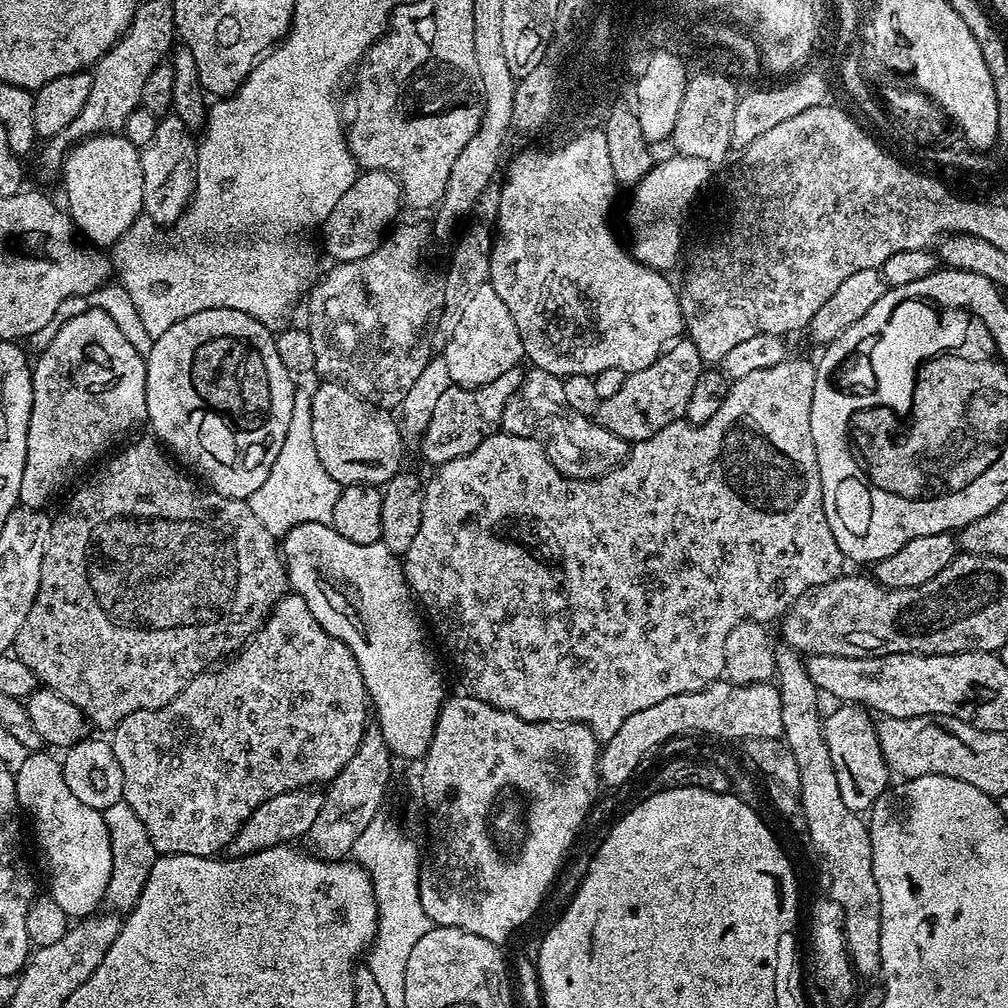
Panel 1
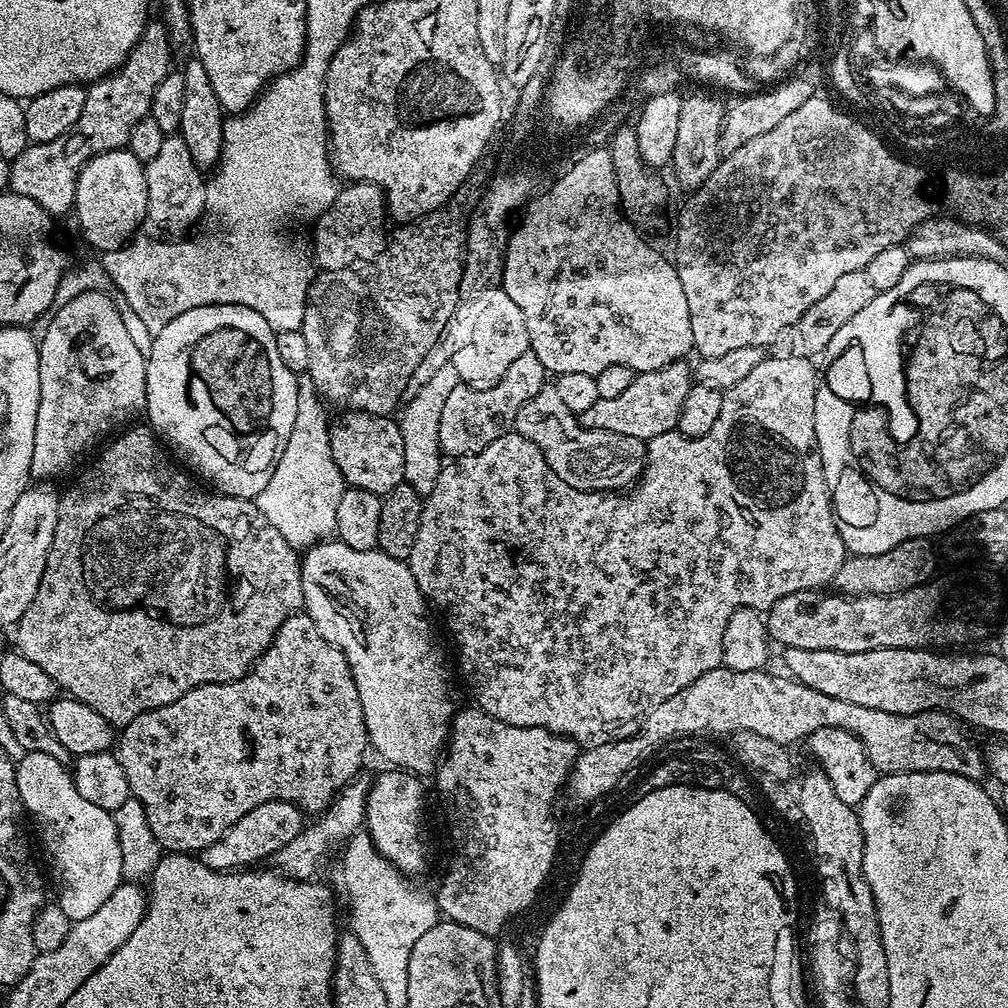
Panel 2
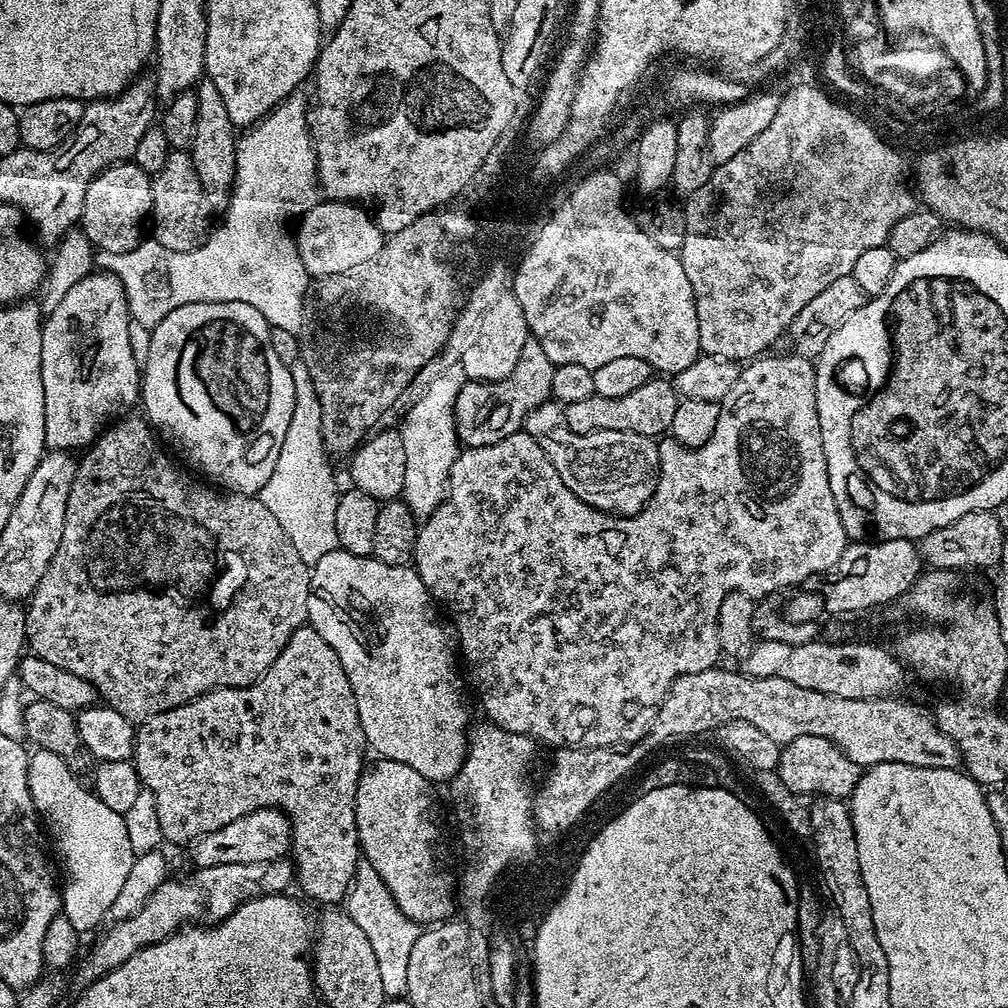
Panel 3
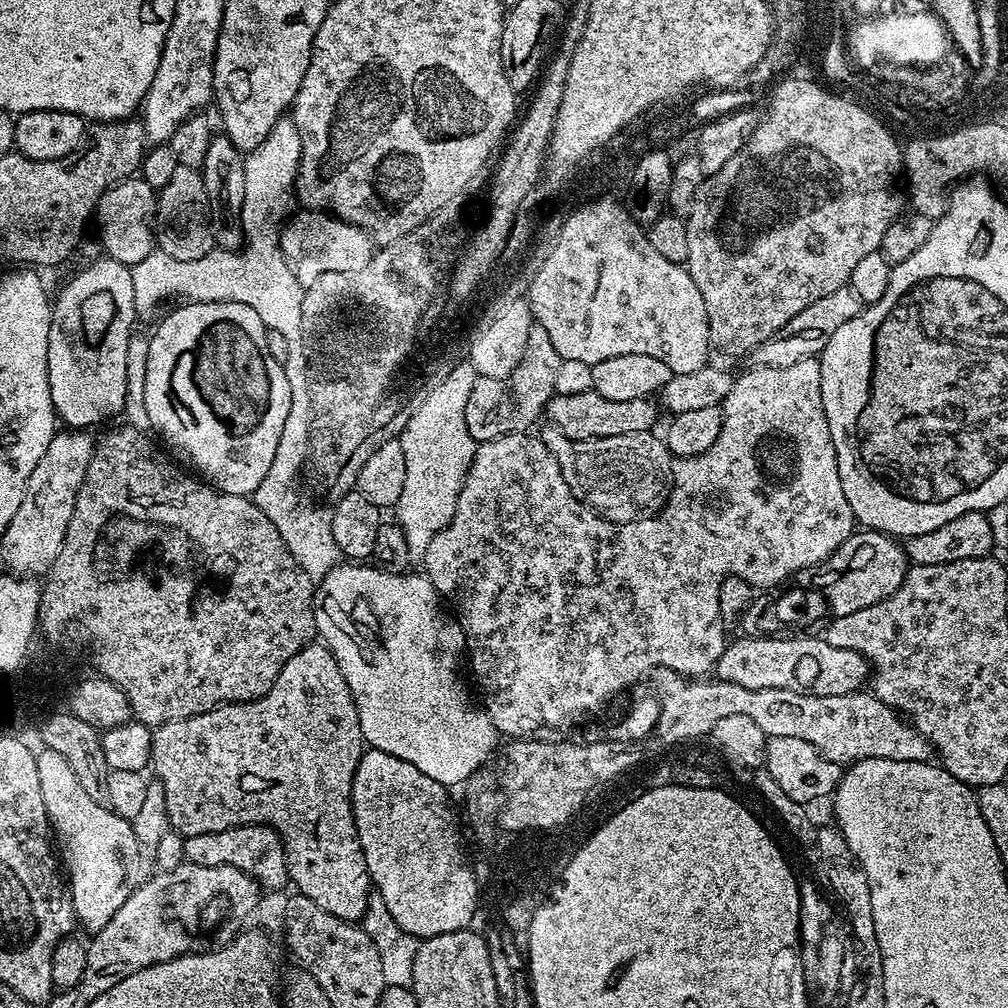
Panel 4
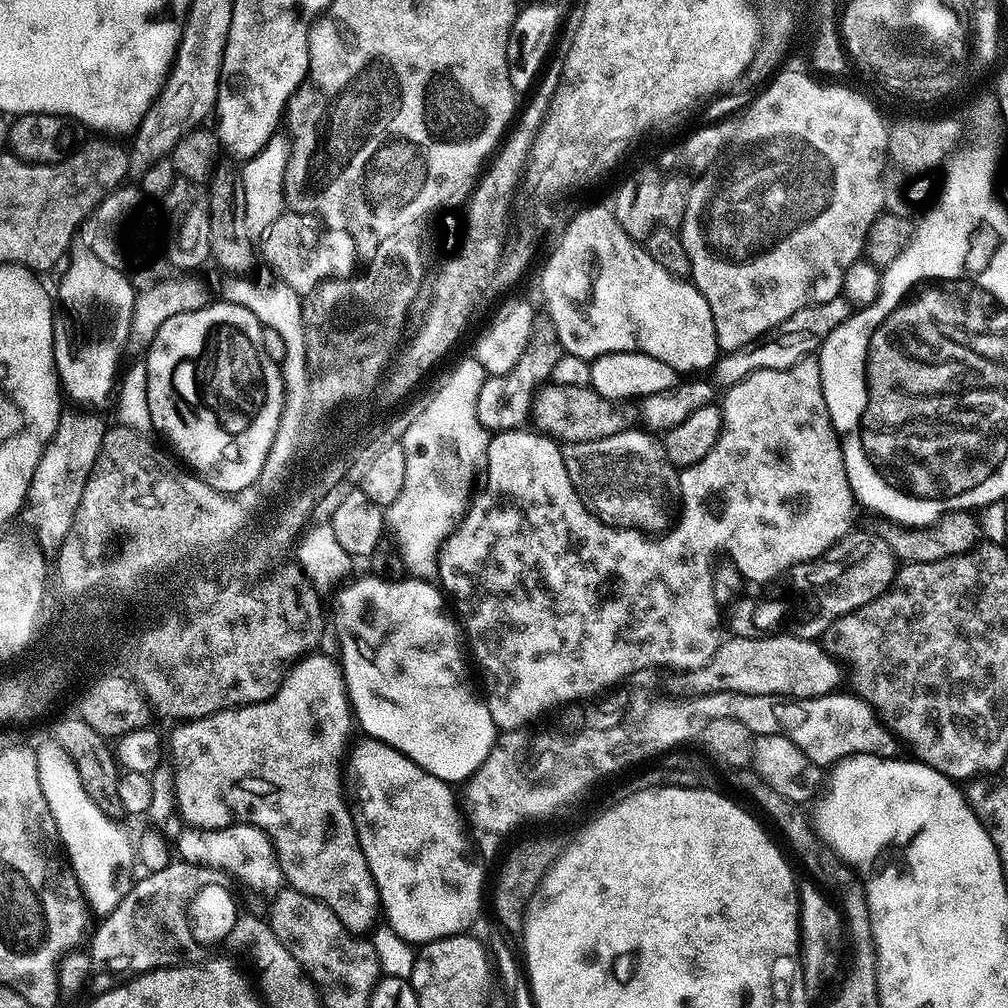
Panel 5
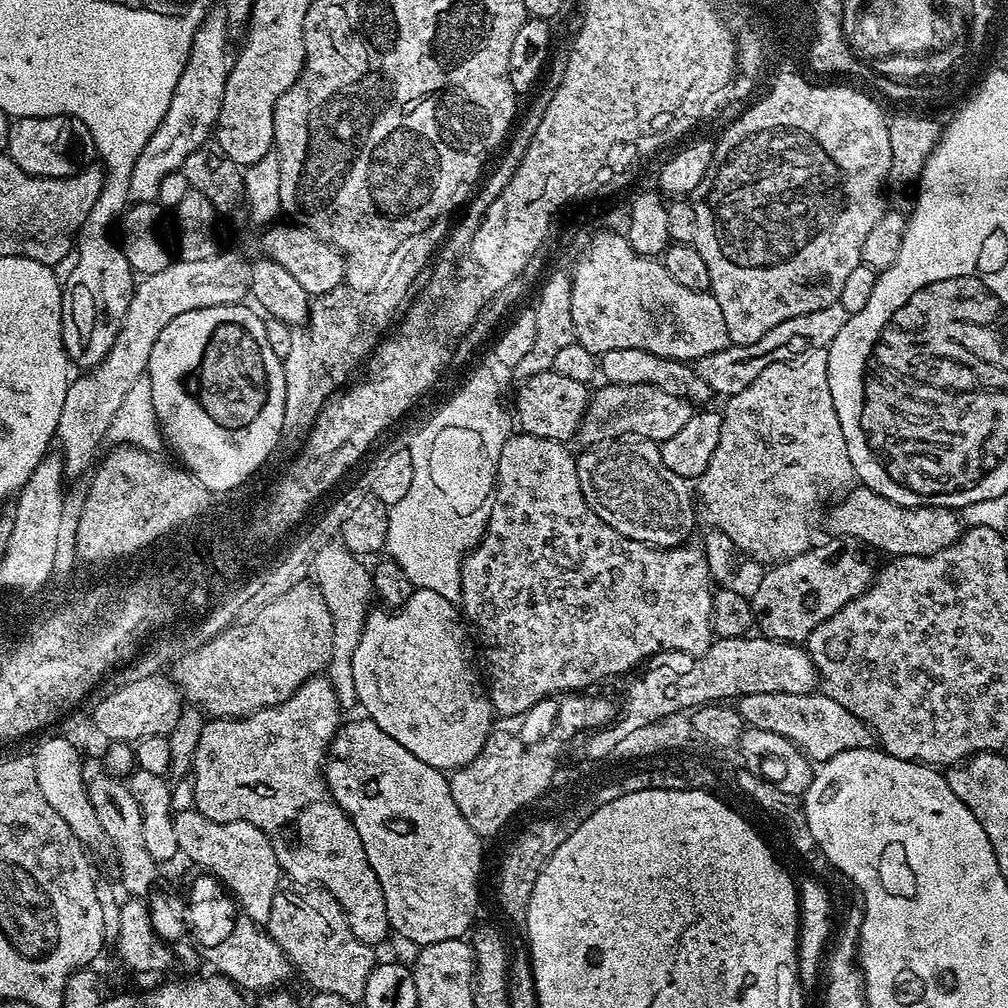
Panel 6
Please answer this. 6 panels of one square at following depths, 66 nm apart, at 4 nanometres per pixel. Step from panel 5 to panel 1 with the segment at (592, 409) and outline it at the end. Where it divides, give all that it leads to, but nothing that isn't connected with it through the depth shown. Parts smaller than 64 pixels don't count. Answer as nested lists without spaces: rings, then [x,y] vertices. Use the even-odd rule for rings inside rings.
[[[681,338],[665,348],[653,364],[646,366],[646,370],[627,373],[622,388],[610,398],[601,400],[595,423],[610,430],[610,434],[619,440],[635,442],[650,438],[658,434],[658,430],[670,426],[670,422],[685,419],[684,411],[690,402],[690,394],[705,368],[706,362],[698,354],[698,346],[694,346],[690,339]]]

